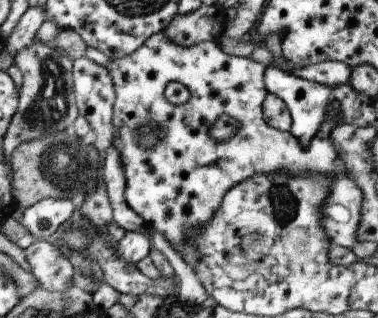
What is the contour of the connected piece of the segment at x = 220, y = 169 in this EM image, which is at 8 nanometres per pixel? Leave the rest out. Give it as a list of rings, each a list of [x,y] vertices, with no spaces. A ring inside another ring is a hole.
[[[164,31],[151,36],[136,52],[121,59],[114,60],[97,48],[89,48],[87,57],[111,71],[116,87],[113,121],[119,121],[119,125],[115,125],[112,145],[118,148],[122,157],[127,203],[143,217],[149,227],[168,240],[189,267],[193,268],[200,262],[196,250],[196,230],[216,215],[229,188],[257,174],[280,171],[288,176],[333,173],[334,180],[328,196],[320,205],[320,225],[331,246],[351,249],[357,242],[355,232],[362,191],[344,171],[344,162],[340,160],[336,147],[328,138],[332,123],[323,122],[315,135],[304,144],[297,141],[290,131],[282,132],[267,125],[262,117],[262,101],[268,94],[263,81],[266,66],[250,57],[223,53],[217,41],[201,42],[188,48],[177,45]],[[172,82],[180,83],[190,93],[184,104],[173,105],[165,96],[166,89]],[[223,115],[237,120],[238,128],[228,140],[216,144],[215,138],[209,133],[209,127]]]

